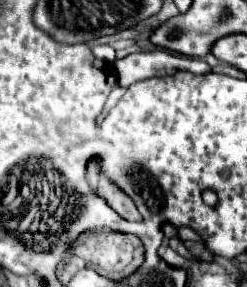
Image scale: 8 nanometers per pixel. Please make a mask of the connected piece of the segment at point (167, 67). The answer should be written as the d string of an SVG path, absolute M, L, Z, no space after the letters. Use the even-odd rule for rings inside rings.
M161 49L137 51L137 53L131 53L123 59L115 59L113 67L121 87L129 87L145 77L173 75L177 71L188 71L196 75L212 71L204 60L169 55L167 51L161 51ZM127 67L131 67L131 71L127 71Z

